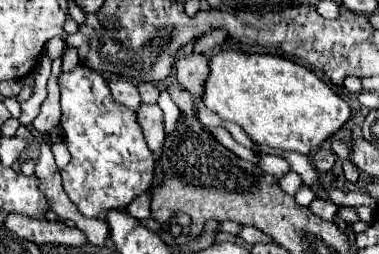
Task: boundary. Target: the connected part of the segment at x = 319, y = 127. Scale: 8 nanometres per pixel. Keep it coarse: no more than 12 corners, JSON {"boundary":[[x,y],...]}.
{"boundary":[[220,51],[204,105],[308,155],[352,115],[310,69]]}

